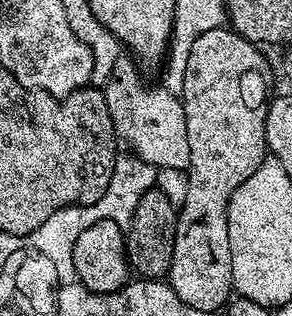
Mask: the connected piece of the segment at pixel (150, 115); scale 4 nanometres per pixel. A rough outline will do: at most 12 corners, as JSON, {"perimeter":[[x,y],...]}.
{"perimeter":[[121,57],[102,87],[117,136],[154,168],[187,170],[181,96]]}

